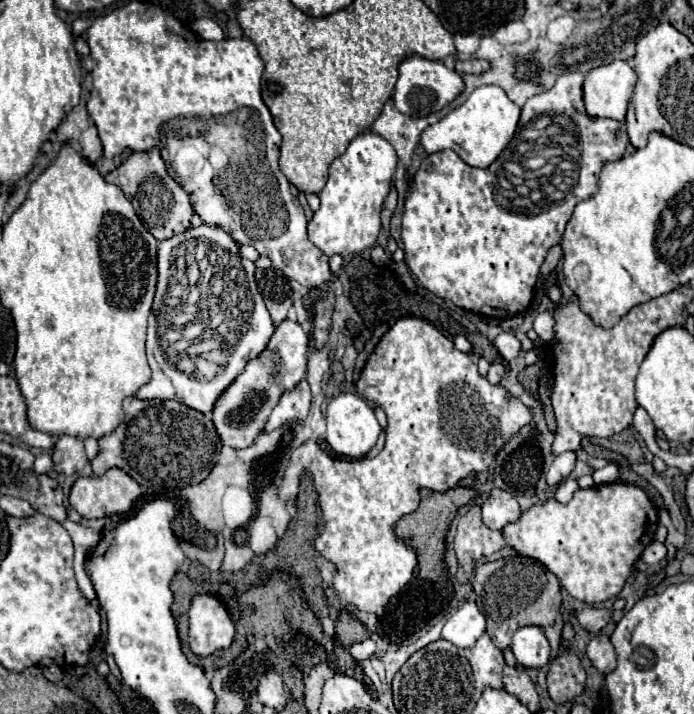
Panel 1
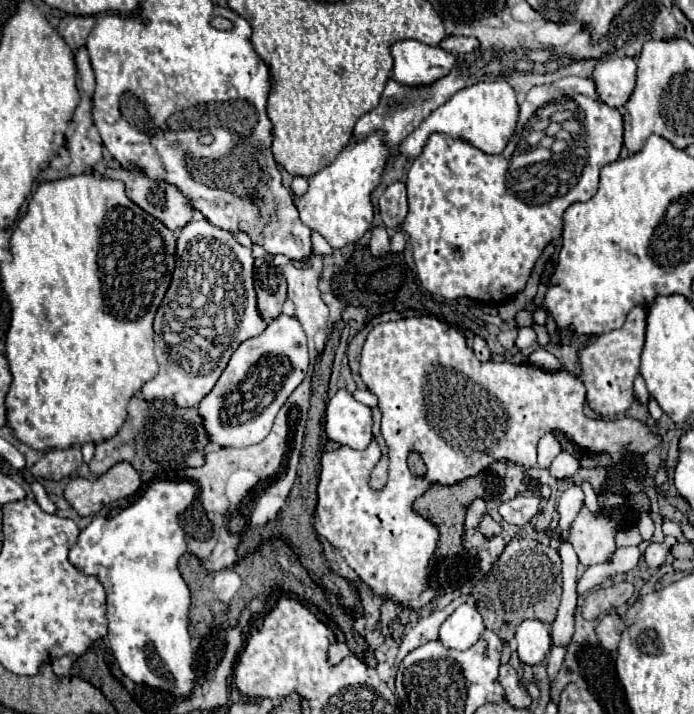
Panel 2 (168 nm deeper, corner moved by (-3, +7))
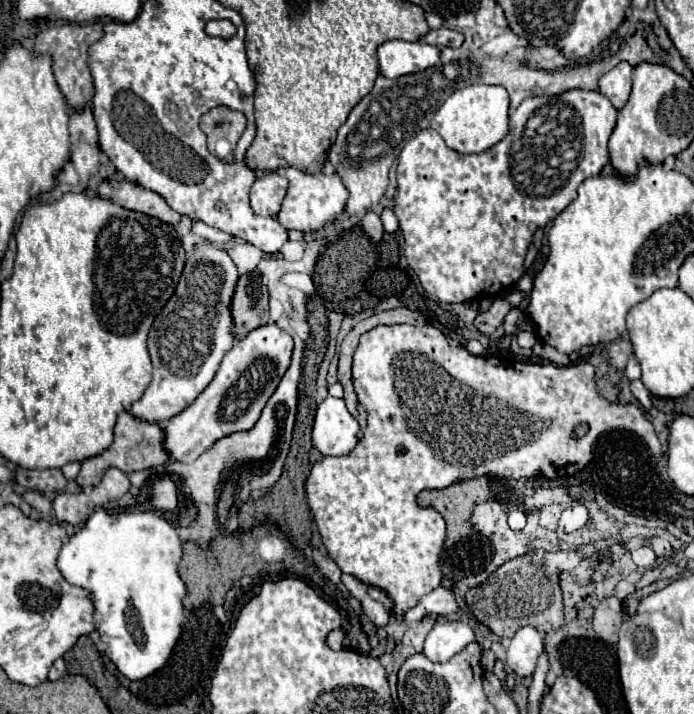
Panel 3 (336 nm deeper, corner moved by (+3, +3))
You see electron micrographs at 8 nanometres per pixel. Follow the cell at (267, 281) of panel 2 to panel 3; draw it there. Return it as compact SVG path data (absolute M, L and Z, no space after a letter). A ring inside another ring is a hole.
M259 272L239 276L231 298L233 332L237 334L237 338L245 338L251 330L265 326L269 322L267 298L269 292Z

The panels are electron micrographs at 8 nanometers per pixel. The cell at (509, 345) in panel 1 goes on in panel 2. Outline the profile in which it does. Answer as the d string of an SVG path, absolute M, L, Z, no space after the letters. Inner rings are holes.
M519 328L519 334L517 334L517 340L515 340L515 346L521 350L521 348L527 348L535 342L535 332L533 328Z

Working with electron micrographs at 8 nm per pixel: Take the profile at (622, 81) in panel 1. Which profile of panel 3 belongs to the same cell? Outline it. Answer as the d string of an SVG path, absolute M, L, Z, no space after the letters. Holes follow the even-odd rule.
M619 62L613 70L601 76L599 92L605 94L615 108L623 108L631 94L631 76L633 76L633 66L627 62Z

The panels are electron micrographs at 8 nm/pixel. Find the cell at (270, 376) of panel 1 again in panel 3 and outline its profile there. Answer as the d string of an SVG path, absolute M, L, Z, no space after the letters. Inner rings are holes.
M275 324L255 328L243 340L237 340L225 354L215 378L197 396L197 400L163 424L163 448L173 462L193 462L215 440L229 432L253 428L257 416L275 392L285 368L289 368L289 356L293 352L293 338Z

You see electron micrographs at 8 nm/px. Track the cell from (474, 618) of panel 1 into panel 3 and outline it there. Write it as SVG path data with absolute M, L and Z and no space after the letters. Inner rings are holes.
M463 620L437 622L425 638L423 654L431 662L447 662L473 640L475 640L475 632L469 626L469 622Z

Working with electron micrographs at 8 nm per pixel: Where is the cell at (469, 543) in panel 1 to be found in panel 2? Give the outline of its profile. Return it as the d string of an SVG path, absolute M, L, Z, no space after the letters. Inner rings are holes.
M483 514L481 520L479 520L479 532L481 532L485 538L499 536L499 534L501 534L501 524L495 522L489 514Z

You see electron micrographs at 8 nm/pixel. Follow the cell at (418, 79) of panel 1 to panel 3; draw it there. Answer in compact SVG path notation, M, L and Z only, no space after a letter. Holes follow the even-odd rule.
M389 40L377 48L379 70L387 78L421 72L439 62L439 48L425 42Z

